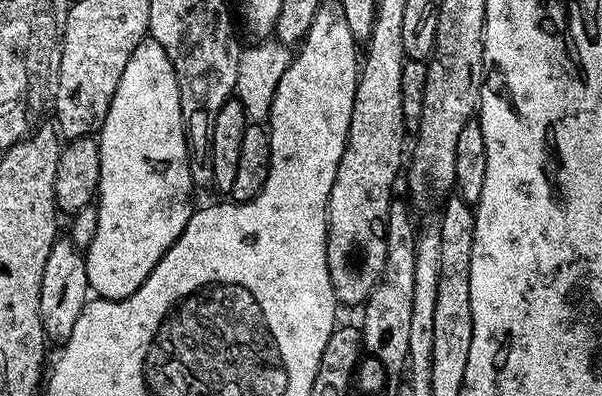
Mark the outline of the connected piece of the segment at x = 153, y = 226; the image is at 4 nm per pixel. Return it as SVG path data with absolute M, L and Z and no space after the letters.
M145 37L138 49L130 53L130 61L126 61L120 86L114 93L114 101L110 101L110 113L106 113L106 121L98 133L102 157L100 190L94 203L98 209L98 233L94 233L94 241L90 241L84 256L89 288L102 299L130 297L152 272L152 267L148 265L112 267L112 239L116 243L125 243L132 251L169 251L180 240L194 210L194 184L188 164L188 137L180 108L178 81L174 77L174 65L170 65L170 57L166 57L166 49L162 49L158 41Z

